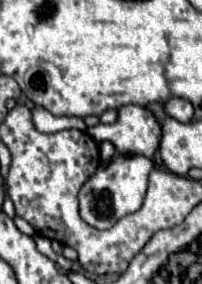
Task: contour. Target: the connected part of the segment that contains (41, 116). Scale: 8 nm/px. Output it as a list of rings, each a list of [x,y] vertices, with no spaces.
[[[36,108],[34,110],[34,120],[36,120],[36,128],[40,132],[60,132],[60,130],[68,130],[68,128],[78,128],[78,130],[86,130],[86,124],[82,118],[76,116],[54,116],[44,108]]]

